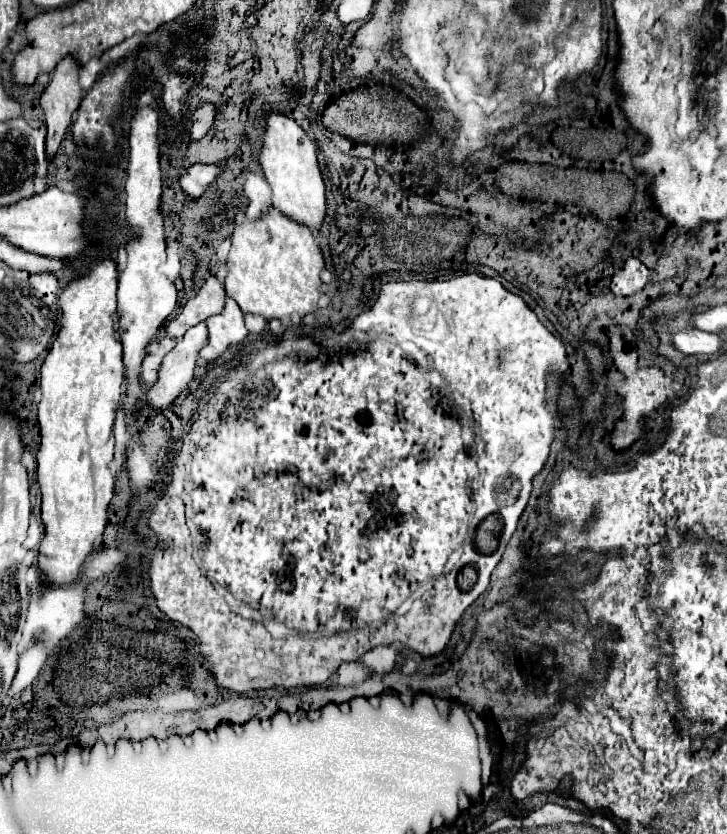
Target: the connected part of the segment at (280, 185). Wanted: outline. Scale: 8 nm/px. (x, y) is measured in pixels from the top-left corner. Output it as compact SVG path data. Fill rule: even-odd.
M268 114L262 134L262 150L258 154L262 172L272 188L272 206L282 210L286 216L318 230L326 216L324 182L316 160L316 146L296 120L284 114Z

